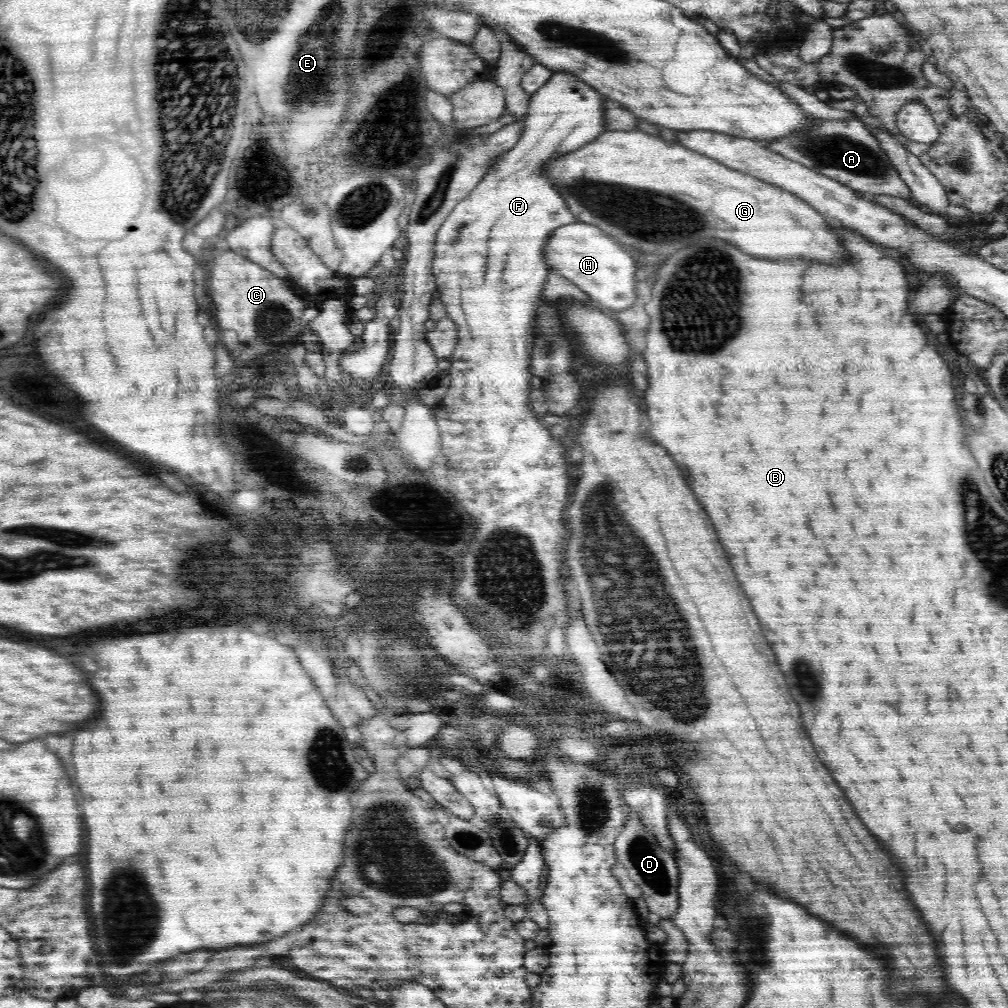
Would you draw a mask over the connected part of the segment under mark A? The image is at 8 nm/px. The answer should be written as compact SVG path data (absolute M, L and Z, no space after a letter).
M813 119L808 126L810 132L790 136L780 142L764 144L772 151L796 161L806 168L826 175L865 195L886 194L898 198L909 198L910 189L892 166L879 142L869 133L864 121L824 121Z

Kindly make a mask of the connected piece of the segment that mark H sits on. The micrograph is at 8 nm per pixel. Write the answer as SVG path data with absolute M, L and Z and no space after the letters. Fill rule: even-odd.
M580 221L570 222L556 228L544 246L544 261L546 261L546 267L550 269L550 272L555 271L570 280L581 291L587 293L589 298L601 304L604 310L609 309L613 314L630 309L637 302L635 274L636 268L639 266L638 262L634 262L634 260L638 260L638 258L630 256L628 250L622 248L621 243L616 242L611 236L602 234L602 231L598 230L596 226Z

